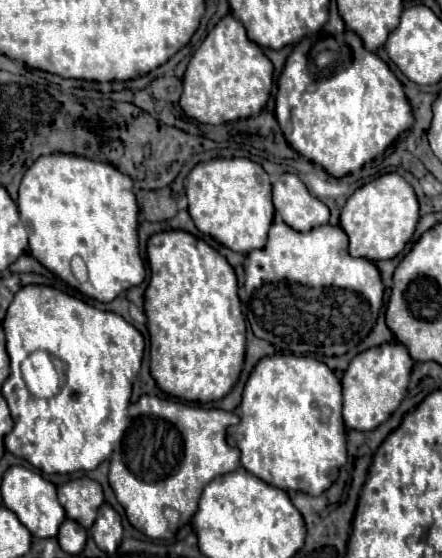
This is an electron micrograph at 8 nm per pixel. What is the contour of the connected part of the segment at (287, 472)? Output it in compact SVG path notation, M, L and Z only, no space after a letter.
M293 354L263 356L249 374L237 414L241 422L227 428L227 442L241 452L241 466L247 472L271 486L317 496L337 480L339 468L347 462L345 424L341 418L341 382L325 362Z

